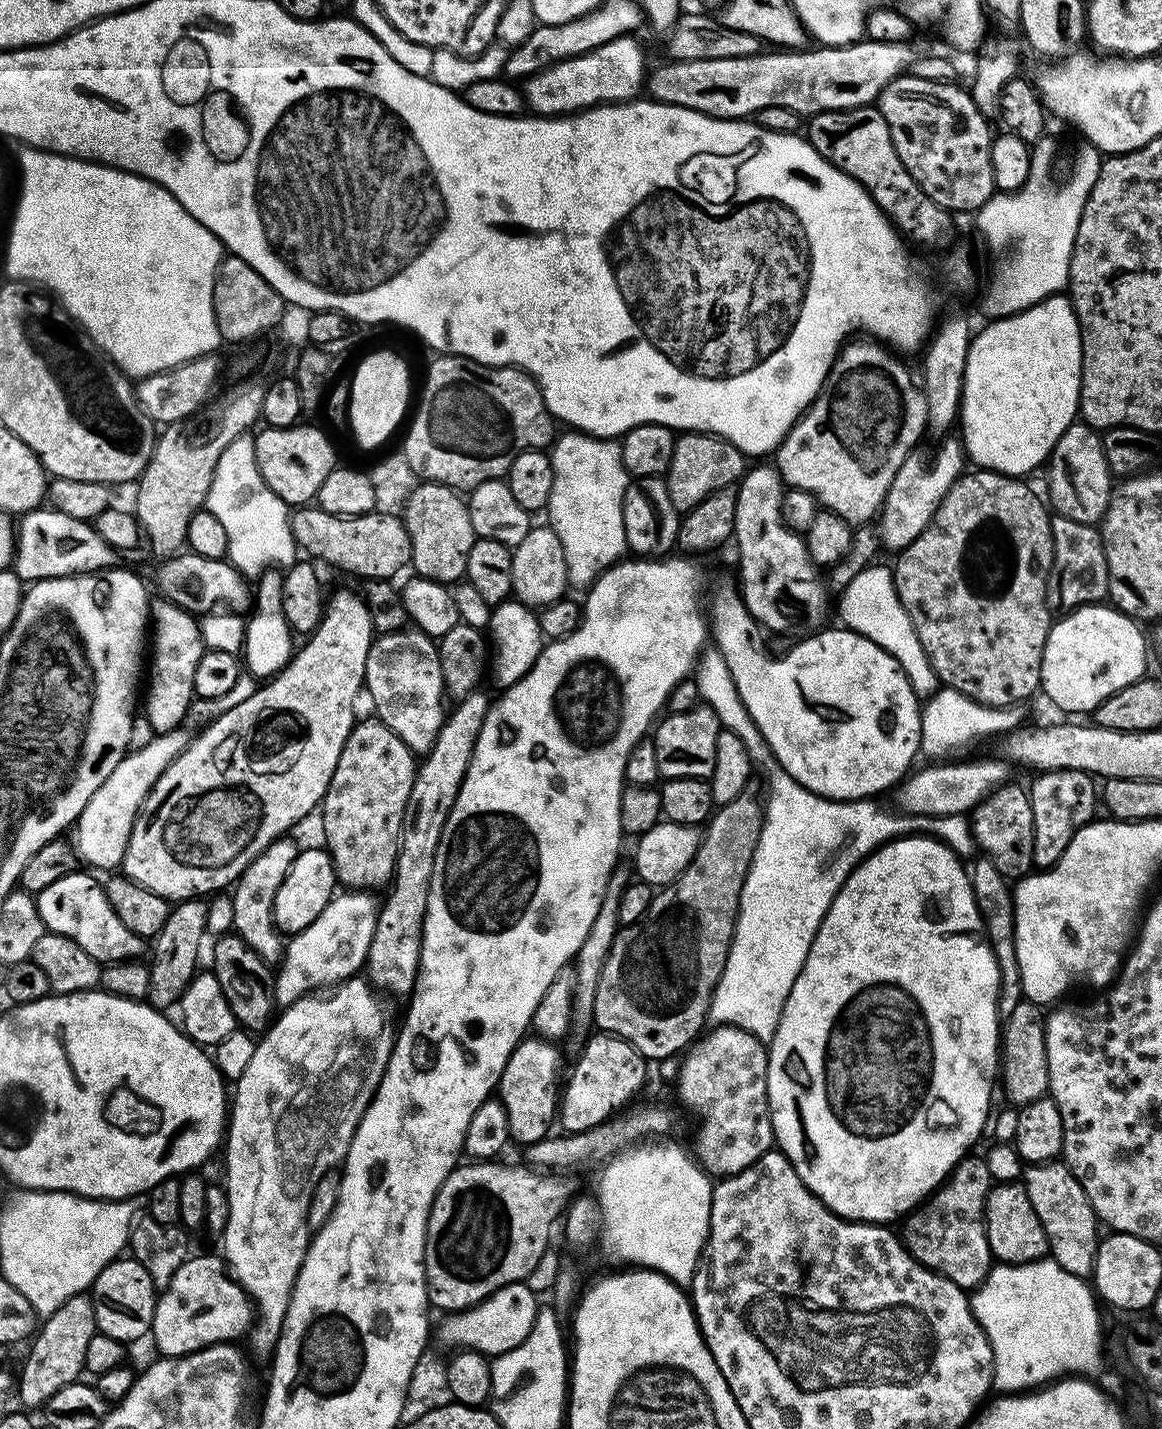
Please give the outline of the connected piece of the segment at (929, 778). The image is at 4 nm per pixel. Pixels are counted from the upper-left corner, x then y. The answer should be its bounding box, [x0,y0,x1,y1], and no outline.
[895,759,1009,816]

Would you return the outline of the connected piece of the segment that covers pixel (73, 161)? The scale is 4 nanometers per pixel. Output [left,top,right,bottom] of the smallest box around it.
[11,152,226,378]

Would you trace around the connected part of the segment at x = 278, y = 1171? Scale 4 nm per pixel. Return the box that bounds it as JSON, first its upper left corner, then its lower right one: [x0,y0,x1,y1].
[222,978,397,1361]

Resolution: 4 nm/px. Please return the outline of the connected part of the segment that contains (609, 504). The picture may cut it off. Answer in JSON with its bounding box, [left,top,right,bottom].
[546,430,630,585]

